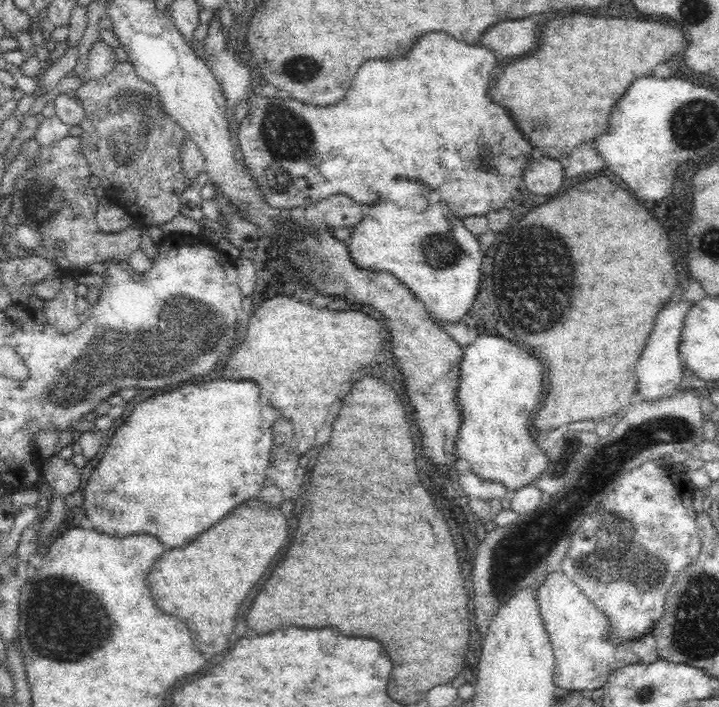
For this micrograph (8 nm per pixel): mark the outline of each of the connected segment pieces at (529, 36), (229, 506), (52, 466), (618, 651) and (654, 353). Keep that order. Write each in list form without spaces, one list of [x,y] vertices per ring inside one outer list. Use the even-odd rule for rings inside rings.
[[[532,18],[500,22],[488,28],[488,32],[484,32],[480,38],[482,46],[498,50],[504,56],[524,54],[526,50],[534,48],[534,42],[536,42],[536,24]]]
[[[212,380],[190,384],[158,394],[131,408],[134,410],[128,408],[124,422],[118,426],[102,458],[95,460],[94,472],[84,489],[83,506],[88,520],[92,522],[92,528],[101,533],[128,536],[146,532],[160,538],[160,542],[170,548],[180,548],[220,522],[244,500],[254,498],[268,483],[272,432],[266,422],[273,425],[280,413],[266,405],[260,416],[260,388],[256,382]]]
[[[58,456],[42,459],[41,471],[55,494],[63,496],[74,494],[80,488],[81,470],[70,460]]]
[[[550,572],[541,581],[538,605],[546,631],[550,636],[555,657],[553,683],[559,691],[596,690],[604,687],[608,676],[629,665],[650,665],[658,659],[653,634],[628,639],[624,643],[610,643],[610,620],[580,591],[563,572]]]
[[[680,299],[679,302],[668,302],[656,316],[654,330],[650,334],[650,340],[636,364],[636,376],[638,376],[637,393],[646,401],[657,401],[662,397],[672,396],[672,392],[682,380],[682,362],[679,346],[683,322],[688,310],[694,305],[694,301]]]

